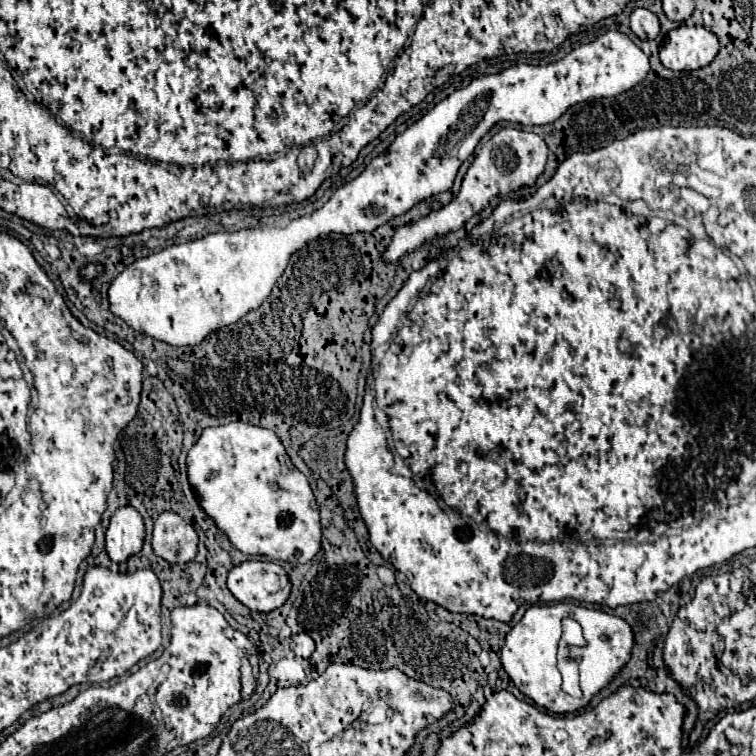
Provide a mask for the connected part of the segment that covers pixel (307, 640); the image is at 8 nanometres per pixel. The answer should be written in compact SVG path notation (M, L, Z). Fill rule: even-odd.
M298 633L292 637L292 651L302 657L302 659L308 659L312 653L314 653L314 639L308 635L308 633Z

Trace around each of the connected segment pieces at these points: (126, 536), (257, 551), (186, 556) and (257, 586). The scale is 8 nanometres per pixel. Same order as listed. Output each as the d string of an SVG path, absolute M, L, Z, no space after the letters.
M124 505L110 517L106 529L106 553L114 563L124 563L130 555L140 553L144 535L142 515L132 505Z
M234 421L220 427L208 427L188 451L188 483L192 485L200 507L230 539L230 543L248 555L266 555L290 563L308 563L320 551L320 515L308 479L292 465L282 441L270 429Z
M164 511L158 515L152 531L152 549L158 557L168 563L184 565L196 557L198 535L192 525L188 525L174 511Z
M244 561L230 571L228 589L250 611L268 613L286 603L292 583L274 561Z

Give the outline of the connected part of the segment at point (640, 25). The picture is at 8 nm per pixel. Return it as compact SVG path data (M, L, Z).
M634 9L630 15L630 29L640 39L654 39L660 33L660 21L648 9Z

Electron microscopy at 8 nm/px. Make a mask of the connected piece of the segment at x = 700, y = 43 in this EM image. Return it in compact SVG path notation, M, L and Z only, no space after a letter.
M680 25L666 35L660 49L660 61L674 71L694 71L712 63L718 49L718 37L706 27Z

